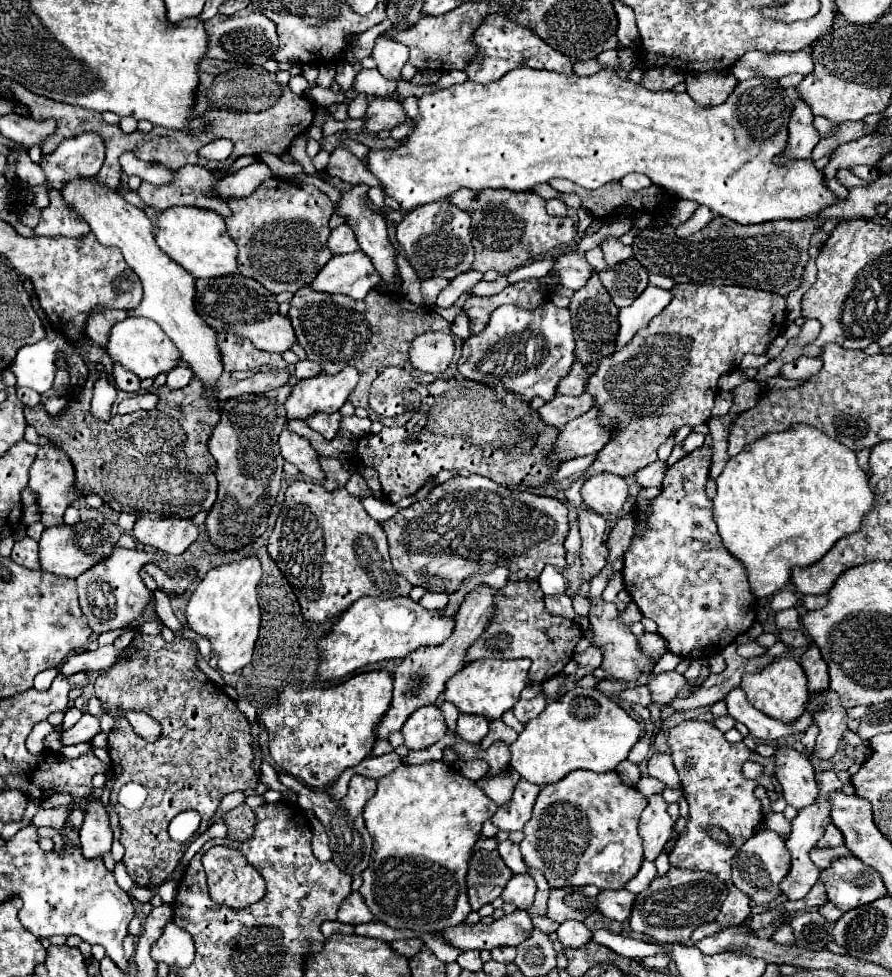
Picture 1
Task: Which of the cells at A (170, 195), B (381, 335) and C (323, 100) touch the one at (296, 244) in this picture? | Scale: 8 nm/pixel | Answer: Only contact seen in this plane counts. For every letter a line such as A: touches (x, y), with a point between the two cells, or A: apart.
A: touches (229, 209)
B: touches (300, 286)
C: apart

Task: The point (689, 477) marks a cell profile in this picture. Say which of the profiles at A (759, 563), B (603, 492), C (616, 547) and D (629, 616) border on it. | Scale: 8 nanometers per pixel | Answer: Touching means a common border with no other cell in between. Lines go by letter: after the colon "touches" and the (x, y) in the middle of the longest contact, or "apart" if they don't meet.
A: touches (723, 541)
B: apart
C: touches (630, 543)
D: touches (638, 607)

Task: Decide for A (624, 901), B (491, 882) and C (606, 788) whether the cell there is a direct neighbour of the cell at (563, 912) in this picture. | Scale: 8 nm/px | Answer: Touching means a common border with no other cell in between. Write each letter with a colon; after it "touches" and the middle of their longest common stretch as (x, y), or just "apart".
A: touches (595, 899)
B: apart
C: touches (577, 886)

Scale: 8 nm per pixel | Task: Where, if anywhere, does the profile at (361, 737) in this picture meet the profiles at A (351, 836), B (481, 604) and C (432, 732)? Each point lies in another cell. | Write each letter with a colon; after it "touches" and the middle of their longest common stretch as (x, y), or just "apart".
A: touches (299, 779)
B: touches (387, 709)
C: apart

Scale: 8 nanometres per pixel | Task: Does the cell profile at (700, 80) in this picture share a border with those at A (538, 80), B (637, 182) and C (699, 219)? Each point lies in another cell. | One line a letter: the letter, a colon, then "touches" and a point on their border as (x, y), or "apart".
A: touches (710, 106)
B: apart
C: apart

